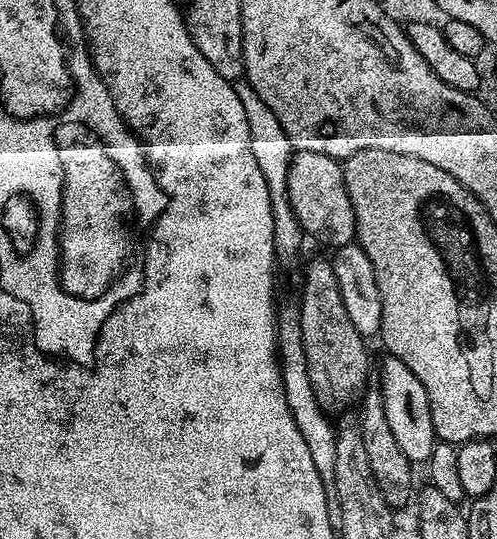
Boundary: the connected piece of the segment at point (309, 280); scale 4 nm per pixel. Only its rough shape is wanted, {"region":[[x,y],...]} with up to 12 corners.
{"region":[[329,261],[301,279],[301,344],[322,409],[362,398],[367,339]]}

